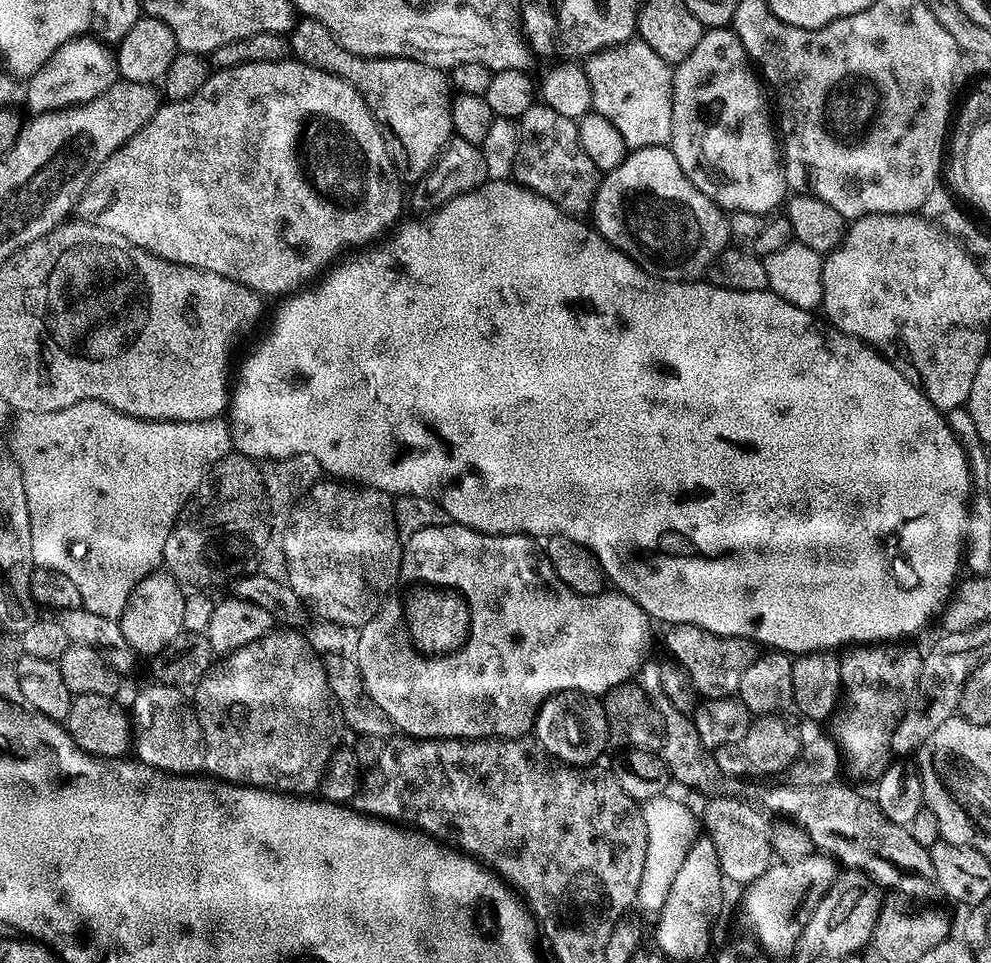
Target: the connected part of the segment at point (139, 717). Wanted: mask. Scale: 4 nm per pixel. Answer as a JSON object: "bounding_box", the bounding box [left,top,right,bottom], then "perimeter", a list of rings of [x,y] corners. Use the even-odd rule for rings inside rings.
{"bounding_box":[130,683,206,774],"perimeter":[[[151,683],[150,688],[138,693],[130,704],[132,725],[131,747],[135,759],[173,774],[200,774],[204,772],[206,746],[202,738],[196,709],[183,691],[165,684]]]}

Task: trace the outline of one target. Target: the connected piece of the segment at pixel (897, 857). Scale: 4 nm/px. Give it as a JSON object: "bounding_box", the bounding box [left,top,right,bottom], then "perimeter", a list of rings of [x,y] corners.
{"bounding_box":[763,782,932,890],"perimeter":[[[786,782],[780,783],[778,788],[770,788],[764,794],[763,807],[769,813],[782,812],[788,816],[793,823],[796,823],[810,834],[813,849],[821,853],[829,854],[838,861],[845,869],[864,872],[872,880],[876,881],[884,890],[904,890],[912,884],[912,876],[931,877],[932,863],[928,849],[918,846],[914,838],[910,838],[907,827],[902,824],[890,822],[886,814],[877,806],[875,799],[863,796],[852,788],[846,788],[841,782],[823,784],[817,788],[810,786],[790,787]]]}

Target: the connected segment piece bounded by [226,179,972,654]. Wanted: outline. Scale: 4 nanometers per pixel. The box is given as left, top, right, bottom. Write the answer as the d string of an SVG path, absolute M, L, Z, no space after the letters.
M511 179L489 180L487 184L453 197L432 213L433 216L428 216L425 220L397 223L388 244L382 245L381 248L368 246L357 251L360 252L357 256L342 261L337 268L329 267L324 281L317 288L312 288L309 292L293 291L279 301L281 304L272 316L272 325L264 336L264 344L258 345L241 362L240 373L237 376L235 373L234 376L234 387L231 389L230 403L226 409L226 419L232 430L233 449L239 450L244 456L247 452L256 452L252 459L257 462L312 456L313 459L319 460L323 471L334 474L337 480L347 480L348 483L361 488L376 488L379 492L387 492L393 498L428 498L444 511L445 517L451 523L473 528L487 536L570 538L589 548L598 558L598 562L604 568L605 577L615 591L623 592L625 596L638 602L638 606L642 606L647 616L659 623L661 620L664 626L693 624L719 636L737 636L759 642L761 645L764 643L763 647L768 650L799 654L840 650L845 646L859 646L871 642L890 642L904 637L904 634L918 631L935 612L937 615L947 601L950 589L961 575L960 568L962 572L961 541L968 526L972 476L968 473L968 459L964 457L964 447L960 444L960 439L952 433L947 415L938 411L928 400L924 389L911 379L908 381L892 365L893 361L889 357L877 352L868 344L863 344L858 338L829 326L815 311L790 306L786 298L774 294L771 290L735 292L720 288L711 282L657 280L646 270L639 268L636 261L630 259L622 250L606 242L606 238L602 238L595 227L587 223L584 225L583 219L568 215L554 202L542 198L537 192L531 192L529 188L524 188Z

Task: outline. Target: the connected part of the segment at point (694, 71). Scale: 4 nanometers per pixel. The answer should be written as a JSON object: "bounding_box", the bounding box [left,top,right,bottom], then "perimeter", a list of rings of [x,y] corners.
{"bounding_box":[670,27,790,214],"perimeter":[[[731,27],[705,30],[702,36],[698,38],[698,44],[686,54],[686,58],[681,64],[675,65],[672,73],[672,139],[670,147],[674,158],[678,158],[678,166],[682,166],[686,178],[690,178],[690,182],[694,182],[694,186],[698,186],[698,190],[702,190],[702,194],[706,194],[706,198],[710,198],[715,204],[719,204],[721,208],[729,213],[740,211],[761,214],[775,213],[779,209],[776,207],[779,204],[781,207],[785,203],[786,197],[790,192],[788,178],[784,175],[782,148],[778,143],[777,129],[774,127],[774,116],[770,111],[769,101],[768,104],[764,101],[763,91],[765,92],[765,89],[762,87],[761,77],[758,75],[757,69],[750,63],[738,34],[732,31]]]}

